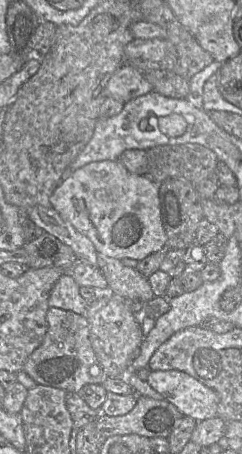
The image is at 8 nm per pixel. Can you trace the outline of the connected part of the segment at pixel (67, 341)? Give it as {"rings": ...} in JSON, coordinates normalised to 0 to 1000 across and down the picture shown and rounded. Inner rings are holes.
{"rings":[[[202,676],[194,729],[169,758],[107,793],[95,817],[157,848],[322,866],[360,846],[421,846],[438,833],[372,751],[368,709],[347,694]]]}

